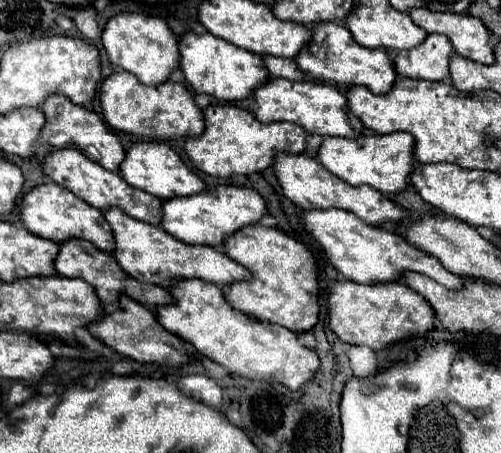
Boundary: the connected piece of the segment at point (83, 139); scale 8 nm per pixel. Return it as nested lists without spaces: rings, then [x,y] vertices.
[[[53,94],[51,98],[47,98],[41,110],[45,112],[45,118],[47,118],[47,124],[41,132],[41,138],[45,142],[49,142],[55,148],[77,148],[87,158],[101,164],[105,170],[113,170],[113,172],[119,170],[119,164],[125,158],[125,148],[121,146],[119,136],[95,112],[83,106],[75,106],[69,98],[63,98],[59,94]]]

